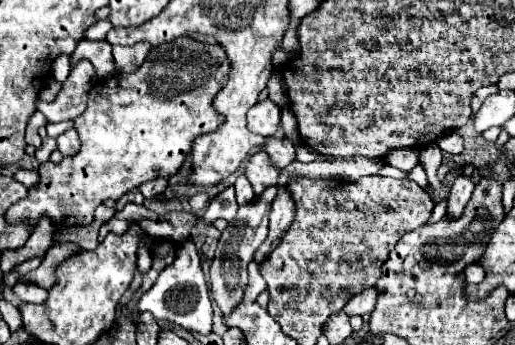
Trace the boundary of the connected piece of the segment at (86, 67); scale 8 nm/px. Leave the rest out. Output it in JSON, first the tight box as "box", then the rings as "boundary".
{"box":[36,59,96,123],"boundary":[[[82,59],[63,83],[63,89],[57,93],[55,101],[45,103],[37,99],[36,109],[47,117],[47,121],[53,123],[75,119],[77,113],[83,113],[83,107],[87,105],[87,93],[93,86],[90,84],[95,84],[96,81],[93,65],[89,60]]]}

